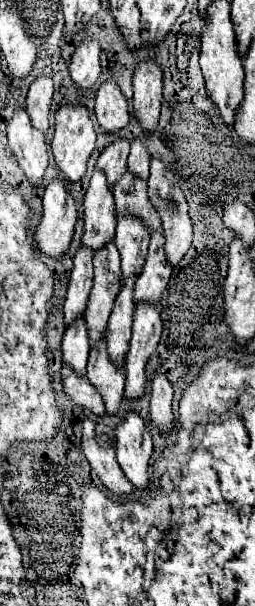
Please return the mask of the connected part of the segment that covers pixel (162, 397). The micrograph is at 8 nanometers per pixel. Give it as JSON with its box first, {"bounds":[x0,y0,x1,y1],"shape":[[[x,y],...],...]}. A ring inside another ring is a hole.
{"bounds":[149,372,173,432],"shape":[[[155,372],[151,378],[151,406],[149,414],[153,424],[161,430],[167,432],[173,424],[173,388],[163,372]]]}

